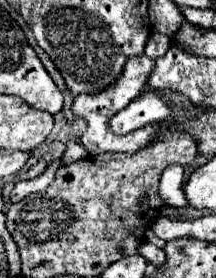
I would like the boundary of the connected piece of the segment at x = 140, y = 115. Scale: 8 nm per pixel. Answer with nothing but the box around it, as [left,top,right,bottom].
[109,89,171,135]

